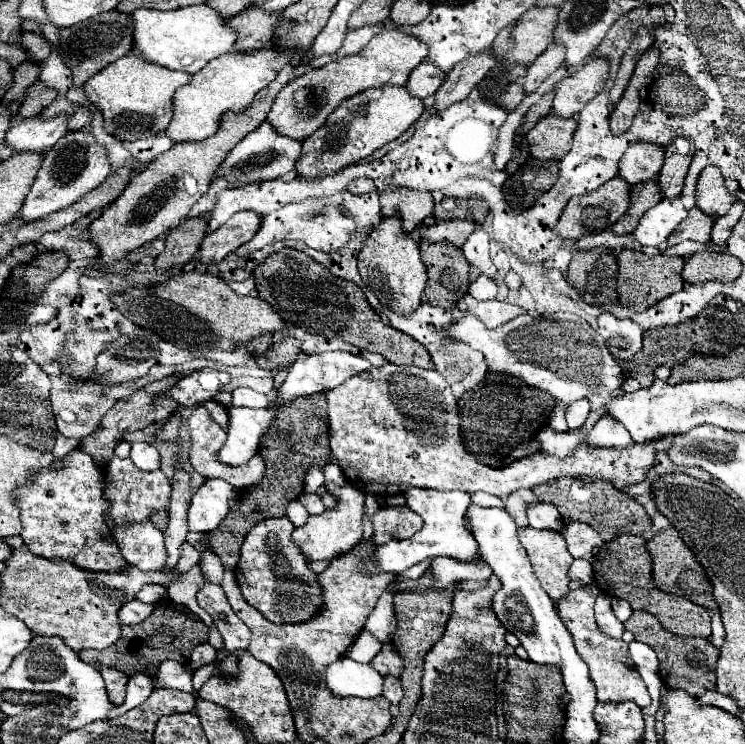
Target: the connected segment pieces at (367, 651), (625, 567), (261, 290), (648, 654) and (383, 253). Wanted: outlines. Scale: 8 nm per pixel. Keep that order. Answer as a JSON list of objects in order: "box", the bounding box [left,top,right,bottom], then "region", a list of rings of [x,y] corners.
[{"box":[346,631,382,663],"region":[[[362,631],[358,635],[358,639],[354,641],[354,647],[350,647],[350,651],[346,651],[346,657],[358,661],[358,663],[370,663],[370,659],[378,653],[378,647],[382,647],[380,641],[376,641],[370,633]]]},{"box":[594,535,710,637],"region":[[[620,535],[618,539],[608,541],[598,555],[594,555],[594,583],[598,585],[598,589],[608,595],[608,597],[616,597],[616,599],[624,599],[630,603],[632,609],[640,609],[640,611],[648,611],[650,615],[654,615],[664,629],[668,629],[674,635],[682,635],[682,637],[708,637],[710,635],[710,617],[708,611],[684,597],[678,595],[668,595],[660,589],[656,589],[654,581],[652,581],[652,559],[644,547],[644,539],[642,537],[634,537],[634,535]]]},{"box":[254,249,434,369],"region":[[[282,249],[272,253],[262,265],[254,269],[254,281],[260,299],[268,301],[282,319],[294,327],[300,327],[314,335],[338,337],[358,349],[380,353],[394,365],[418,365],[422,369],[434,369],[428,351],[410,335],[384,325],[380,315],[370,307],[366,295],[352,281],[330,275],[318,261],[296,249]]]},{"box":[628,641,660,705],"region":[[[632,641],[628,643],[628,653],[638,669],[638,673],[642,675],[648,691],[650,691],[650,697],[652,697],[652,703],[658,705],[658,699],[660,699],[660,677],[658,677],[658,659],[656,659],[656,653],[642,641]]]},{"box":[358,217,428,315],"region":[[[398,217],[382,219],[380,225],[372,229],[358,255],[358,271],[362,275],[362,281],[378,297],[382,307],[398,315],[410,315],[422,303],[422,295],[428,283],[426,267],[420,261],[418,243],[402,231]]]}]

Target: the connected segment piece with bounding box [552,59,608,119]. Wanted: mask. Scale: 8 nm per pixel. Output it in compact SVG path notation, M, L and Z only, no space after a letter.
M604 59L588 61L574 75L556 85L552 113L562 119L578 115L584 109L584 105L604 89L606 77L608 77L608 61Z

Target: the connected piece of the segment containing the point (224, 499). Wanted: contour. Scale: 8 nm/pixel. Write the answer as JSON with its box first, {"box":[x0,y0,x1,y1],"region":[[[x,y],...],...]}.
{"box":[188,479,232,533],"region":[[[208,479],[198,493],[192,497],[192,507],[188,511],[188,529],[206,533],[216,529],[228,513],[228,497],[232,485],[220,479]]]}

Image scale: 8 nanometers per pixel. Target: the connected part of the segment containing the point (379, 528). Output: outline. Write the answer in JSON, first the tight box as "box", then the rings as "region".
{"box":[374,507,422,545],"region":[[[384,507],[374,517],[374,543],[384,545],[390,539],[408,539],[422,529],[422,519],[418,513],[402,507]]]}

